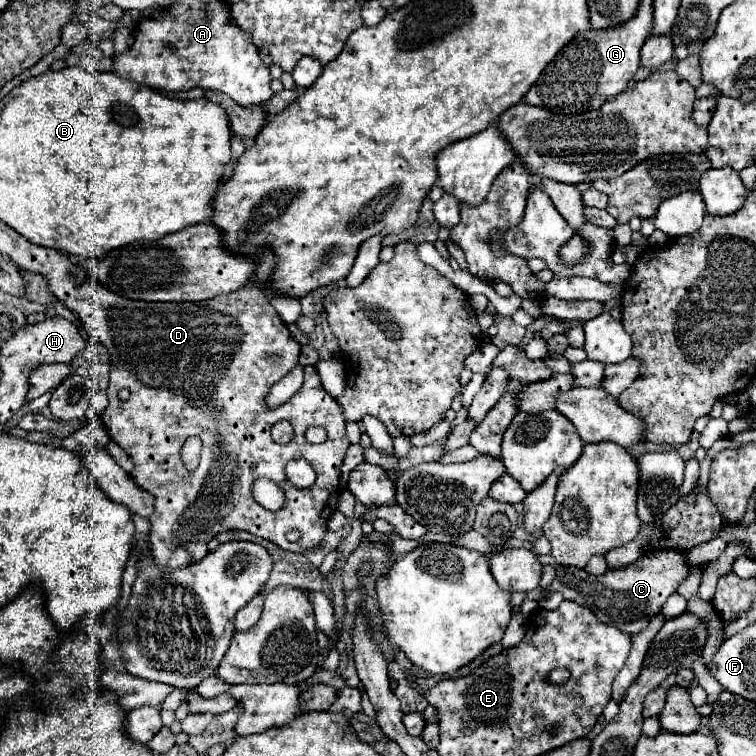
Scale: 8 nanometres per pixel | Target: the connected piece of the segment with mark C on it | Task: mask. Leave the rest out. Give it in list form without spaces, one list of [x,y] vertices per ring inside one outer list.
[[[648,549],[638,561],[624,565],[624,569],[606,569],[604,575],[590,575],[584,569],[572,565],[558,565],[556,577],[548,589],[540,593],[540,599],[546,599],[554,593],[562,593],[564,599],[576,601],[592,609],[592,613],[608,625],[614,625],[630,635],[636,635],[646,629],[648,621],[660,613],[664,601],[678,589],[678,583],[688,575],[688,563],[678,551],[660,551]]]

